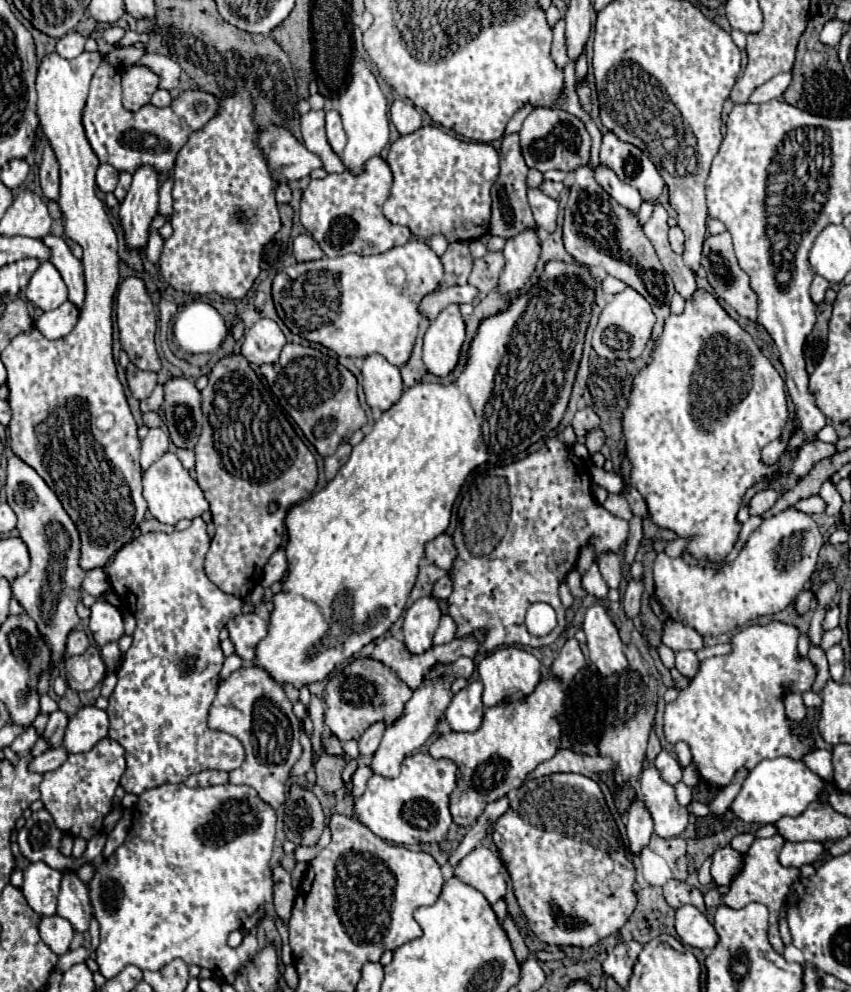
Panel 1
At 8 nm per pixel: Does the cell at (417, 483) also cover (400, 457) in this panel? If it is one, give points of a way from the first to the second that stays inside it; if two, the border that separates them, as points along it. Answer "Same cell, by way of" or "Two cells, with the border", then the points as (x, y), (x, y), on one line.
Same cell, by way of (409, 467)

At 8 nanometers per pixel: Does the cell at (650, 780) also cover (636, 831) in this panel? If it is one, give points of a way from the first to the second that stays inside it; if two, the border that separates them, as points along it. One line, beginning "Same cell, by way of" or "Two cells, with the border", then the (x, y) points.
Two cells, with the border (638, 794), (642, 796), (642, 798), (645, 800), (645, 805), (649, 808), (649, 813), (651, 814), (654, 823), (654, 834)

